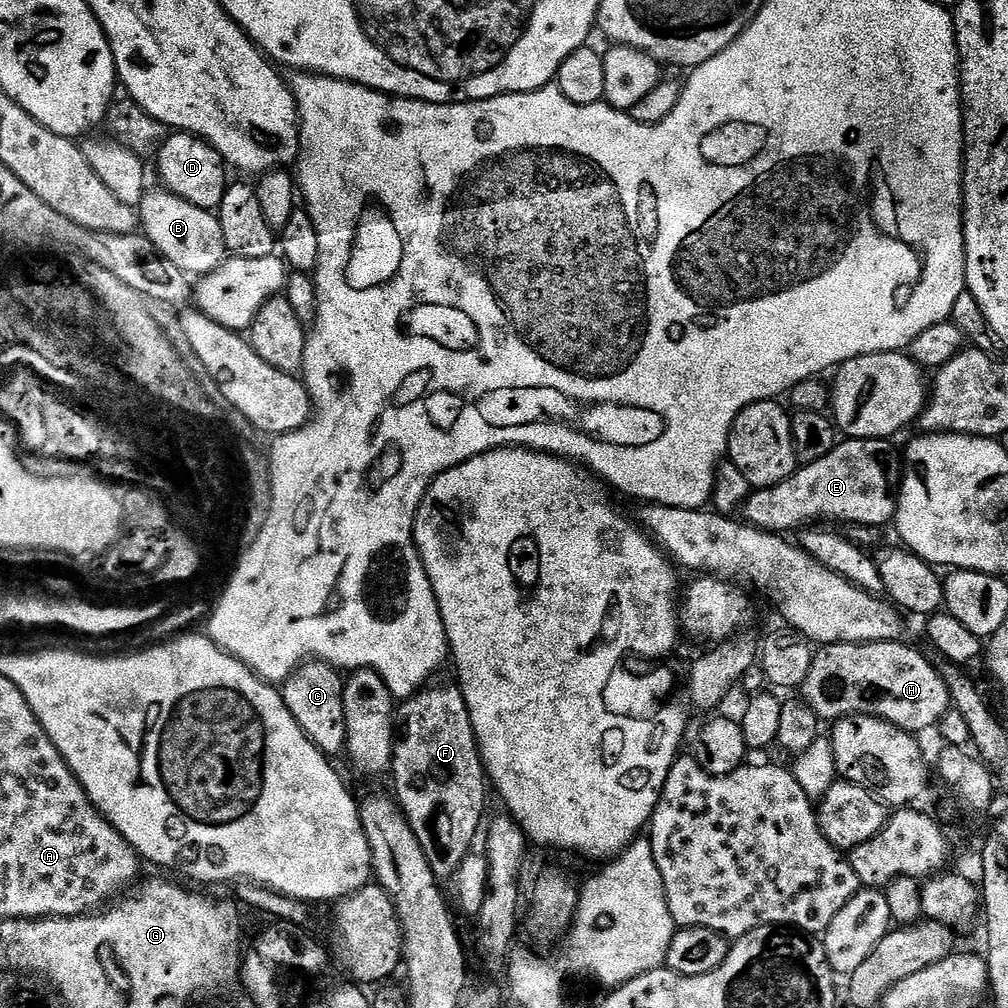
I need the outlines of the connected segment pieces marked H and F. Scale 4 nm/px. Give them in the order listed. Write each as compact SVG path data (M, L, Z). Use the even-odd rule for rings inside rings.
M876 640L873 644L834 644L824 646L812 657L808 677L804 680L805 689L812 688L806 695L807 703L817 710L823 710L831 702L832 696L844 695L849 709L860 710L864 700L868 703L867 711L881 720L889 720L903 732L920 734L923 728L939 725L940 721L950 711L948 687L942 678L940 668L932 665L916 648L911 648L905 642L895 640Z
M425 686L416 695L409 696L403 701L404 733L401 731L395 741L390 776L396 779L394 796L398 801L400 811L406 818L412 816L408 824L410 827L416 824L414 834L420 832L419 836L424 836L423 847L428 850L433 848L433 852L430 852L431 863L437 865L443 861L444 864L455 864L460 868L456 860L463 863L468 857L464 853L464 848L472 852L476 844L476 835L479 832L481 835L480 819L484 816L484 803L488 800L488 792L490 796L490 788L486 783L484 764L480 761L474 726L470 722L464 695L456 686L432 687Z

